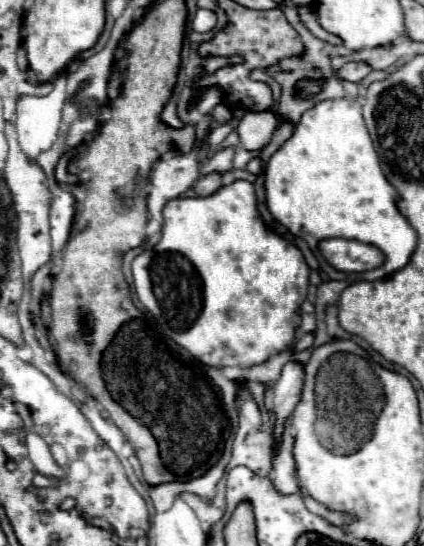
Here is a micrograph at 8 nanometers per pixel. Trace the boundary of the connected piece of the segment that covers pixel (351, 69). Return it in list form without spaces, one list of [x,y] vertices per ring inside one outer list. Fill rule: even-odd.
[[[346,63],[346,65],[340,69],[340,77],[358,83],[358,81],[364,79],[364,65],[368,65],[368,63]]]

